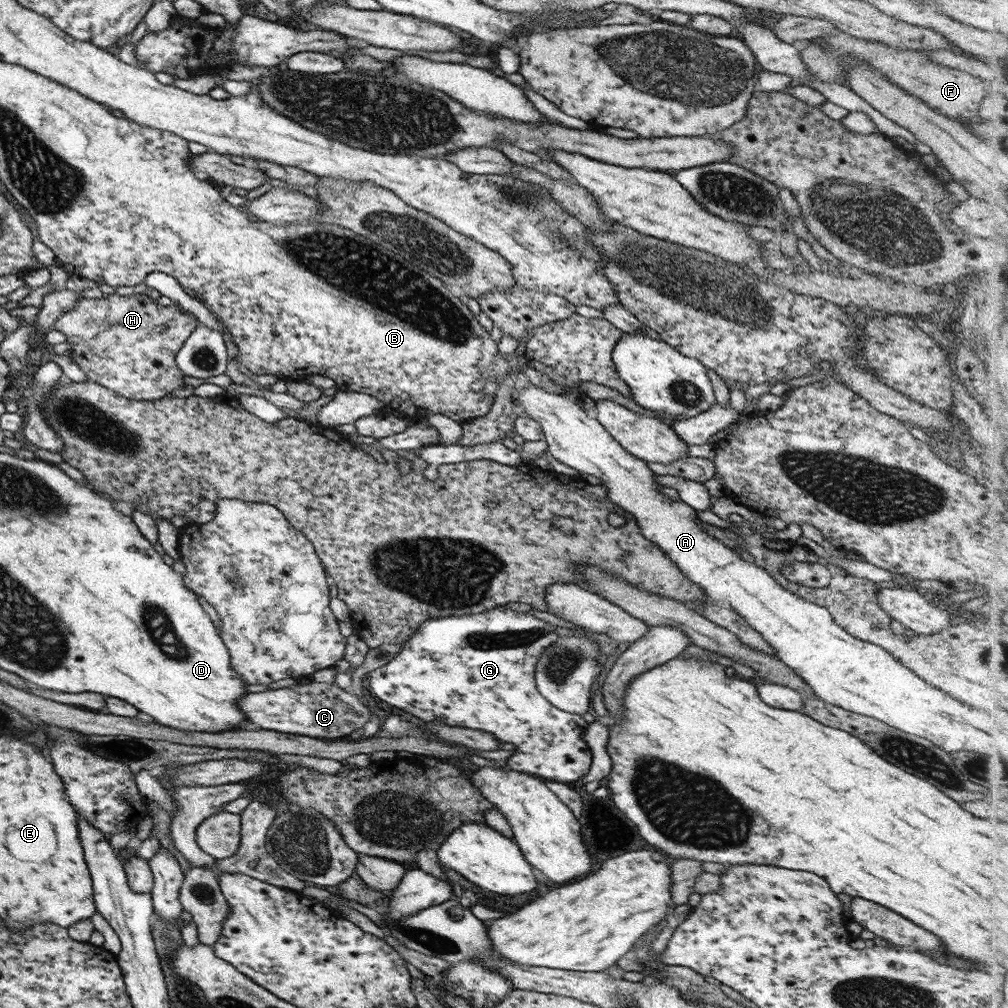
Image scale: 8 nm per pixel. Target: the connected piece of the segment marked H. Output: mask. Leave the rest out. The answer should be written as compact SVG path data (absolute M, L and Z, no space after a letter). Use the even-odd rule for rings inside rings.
M142 292L129 296L113 293L102 298L82 298L57 317L52 329L65 335L67 344L70 344L68 357L83 371L87 381L100 384L129 400L154 401L184 386L184 374L175 364L175 353L197 324L195 316L179 305L162 306Z

